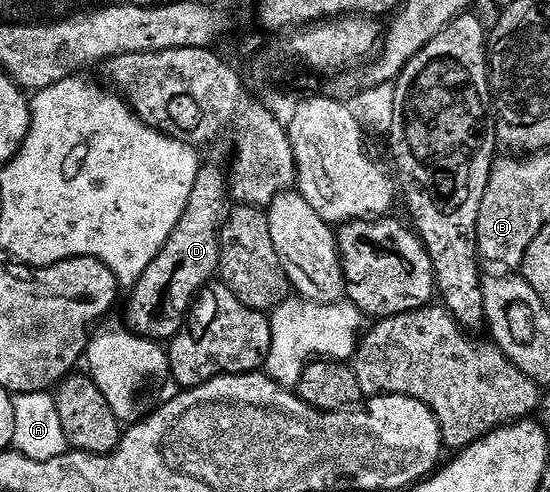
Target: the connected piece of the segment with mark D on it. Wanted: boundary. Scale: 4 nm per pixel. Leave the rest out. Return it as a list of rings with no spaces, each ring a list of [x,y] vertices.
[[[207,161],[202,164],[197,172],[195,187],[191,191],[191,199],[187,199],[187,207],[175,223],[175,231],[167,239],[167,243],[155,255],[152,263],[144,269],[141,276],[136,280],[133,294],[125,305],[124,324],[130,330],[141,337],[148,337],[152,341],[160,343],[172,342],[173,338],[185,328],[189,319],[194,301],[201,296],[202,289],[210,284],[218,276],[220,265],[220,235],[231,216],[231,190],[226,166],[221,166],[217,161]]]

